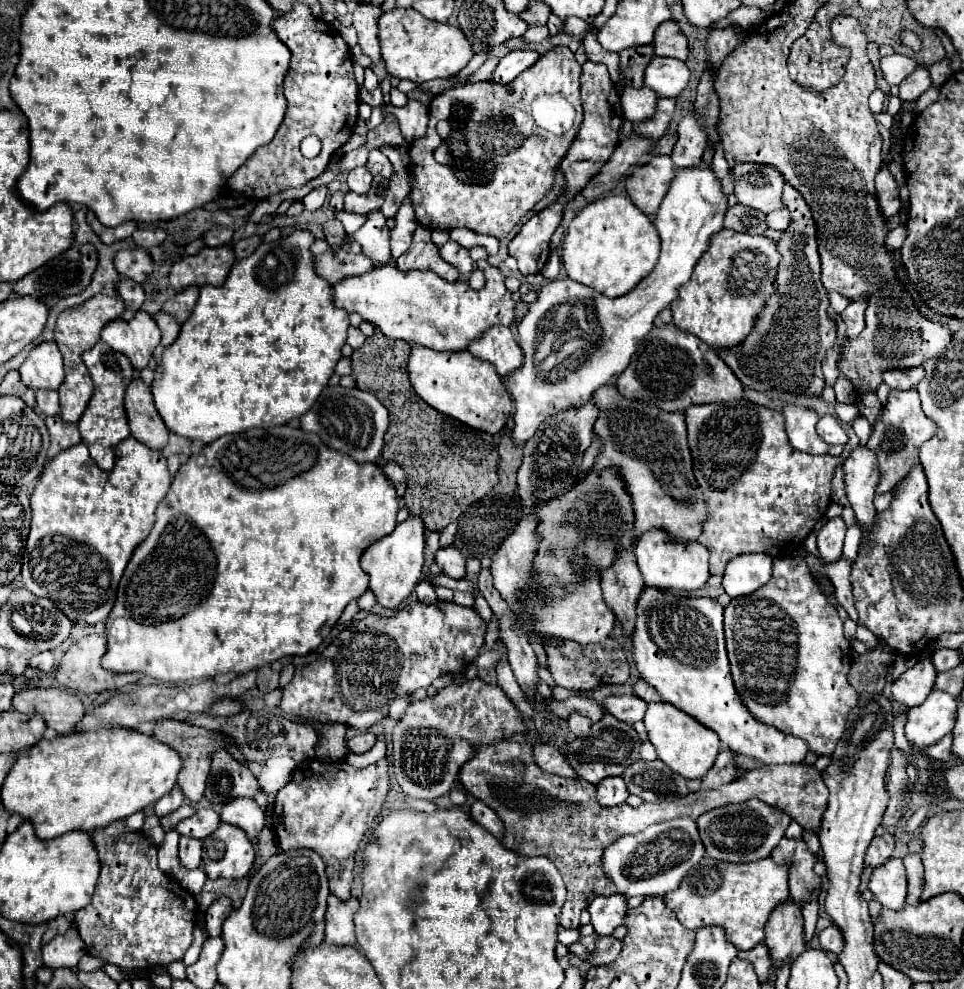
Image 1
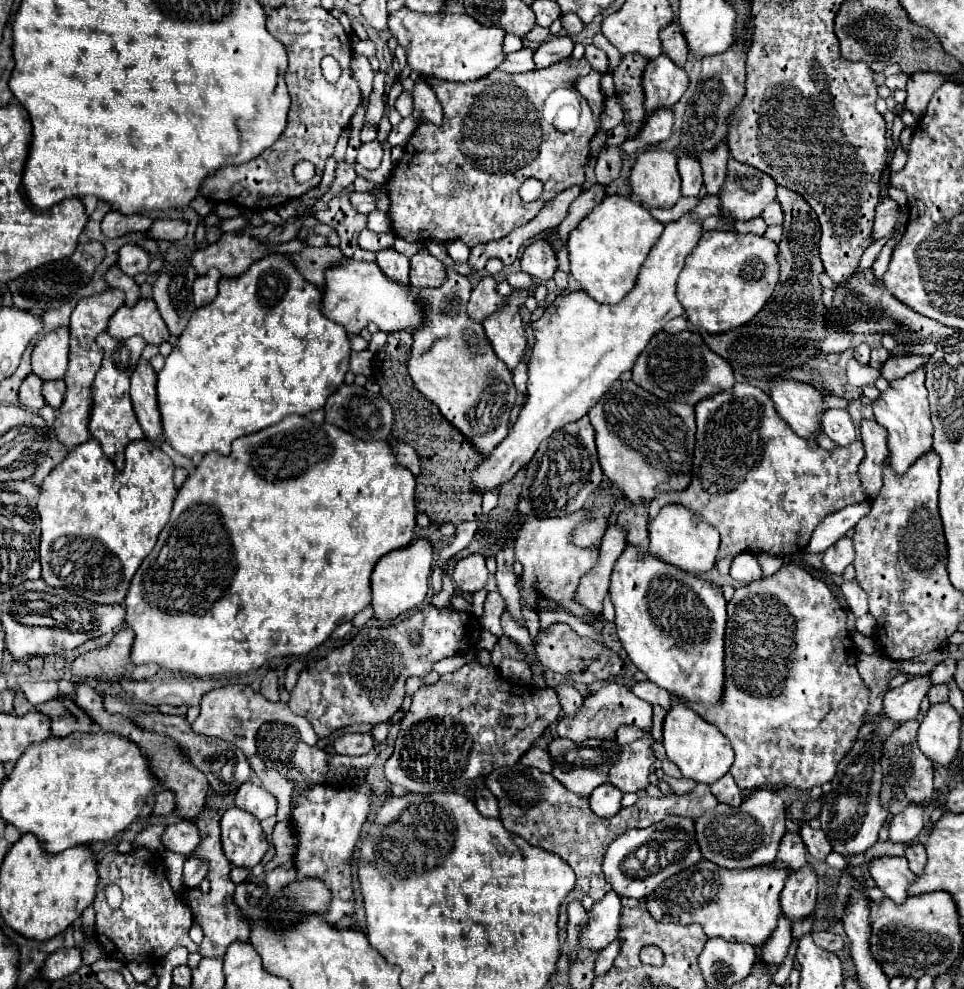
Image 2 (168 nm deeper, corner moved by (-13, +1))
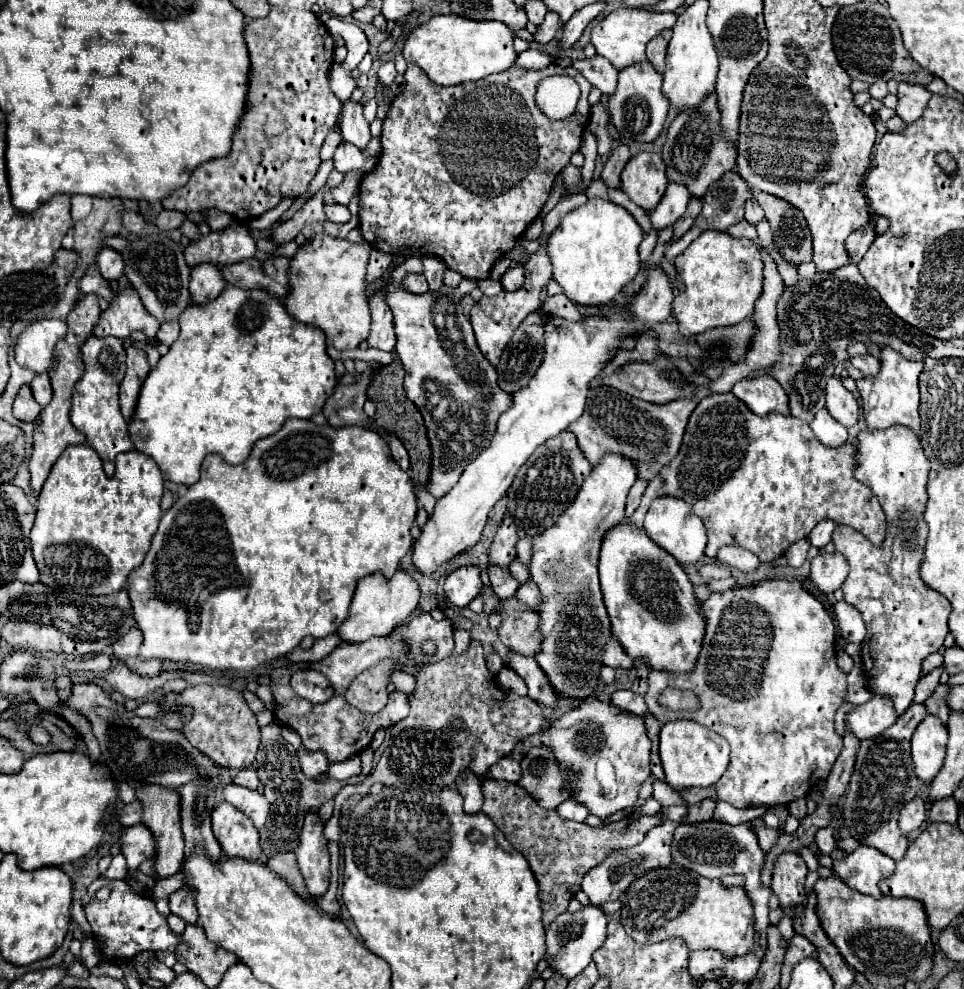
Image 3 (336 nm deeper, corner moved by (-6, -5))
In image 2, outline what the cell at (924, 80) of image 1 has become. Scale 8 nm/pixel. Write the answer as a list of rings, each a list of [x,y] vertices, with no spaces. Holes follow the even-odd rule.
[[[911,74],[909,82],[905,86],[907,90],[907,100],[905,100],[905,108],[915,116],[921,118],[927,110],[927,104],[933,96],[933,92],[945,82],[945,78],[941,74]]]

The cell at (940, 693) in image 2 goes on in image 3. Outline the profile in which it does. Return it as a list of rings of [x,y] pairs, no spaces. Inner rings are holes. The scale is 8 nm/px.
[[[912,704],[892,728],[882,732],[882,736],[862,742],[860,752],[856,756],[856,766],[854,766],[856,772],[852,774],[852,780],[848,784],[848,792],[842,804],[842,816],[846,820],[846,826],[852,838],[884,852],[894,862],[900,862],[908,848],[908,840],[898,830],[898,814],[902,806],[916,796],[920,786],[920,780],[912,768],[910,738],[916,726],[926,716],[928,716],[928,710],[924,708],[924,704]]]

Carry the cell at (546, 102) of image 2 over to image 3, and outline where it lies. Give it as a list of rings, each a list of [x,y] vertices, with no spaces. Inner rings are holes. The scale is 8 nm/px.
[[[408,64],[408,70],[404,74],[406,78],[406,88],[394,98],[390,112],[384,120],[384,128],[382,128],[382,154],[380,154],[380,162],[376,164],[376,168],[372,172],[368,172],[360,184],[360,230],[364,240],[374,248],[382,250],[382,252],[390,252],[390,254],[402,254],[402,256],[426,256],[426,254],[436,254],[440,256],[448,268],[460,272],[466,278],[486,278],[492,264],[496,260],[500,260],[504,256],[504,252],[508,252],[516,240],[522,236],[522,232],[536,220],[536,216],[540,214],[542,206],[546,204],[550,190],[554,186],[554,178],[562,172],[562,168],[568,164],[570,156],[574,152],[578,152],[580,144],[582,144],[582,134],[586,130],[586,122],[590,118],[590,104],[588,104],[588,94],[592,90],[592,86],[588,84],[588,80],[576,70],[576,68],[560,68],[558,64],[550,64],[548,68],[542,70],[524,70],[518,66],[512,66],[500,74],[492,74],[486,76],[484,80],[478,82],[468,82],[468,84],[460,84],[460,86],[438,86],[432,80],[428,80],[428,76],[416,66],[416,64]],[[554,74],[566,74],[572,76],[582,94],[580,94],[580,102],[576,106],[576,112],[568,118],[568,120],[548,120],[548,116],[544,116],[540,112],[540,108],[536,106],[536,84],[542,78],[554,76]]]

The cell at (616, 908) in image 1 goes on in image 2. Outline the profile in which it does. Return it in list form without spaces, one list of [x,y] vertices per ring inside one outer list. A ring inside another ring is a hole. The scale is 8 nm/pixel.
[[[611,890],[587,912],[587,924],[579,934],[579,944],[595,952],[607,948],[619,934],[619,918],[621,900],[619,894]]]

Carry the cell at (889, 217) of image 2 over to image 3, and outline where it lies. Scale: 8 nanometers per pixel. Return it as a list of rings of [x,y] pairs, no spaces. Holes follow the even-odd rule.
[[[866,224],[864,228],[858,228],[848,236],[848,254],[852,258],[852,264],[858,264],[862,260],[874,238],[876,238],[874,224]]]

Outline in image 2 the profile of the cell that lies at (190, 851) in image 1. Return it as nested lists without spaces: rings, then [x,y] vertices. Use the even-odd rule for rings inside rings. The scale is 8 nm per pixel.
[[[189,858],[185,862],[185,870],[183,870],[183,884],[187,888],[199,888],[199,884],[203,882],[203,878],[207,876],[207,866],[203,866],[203,862],[199,862],[197,858]]]

